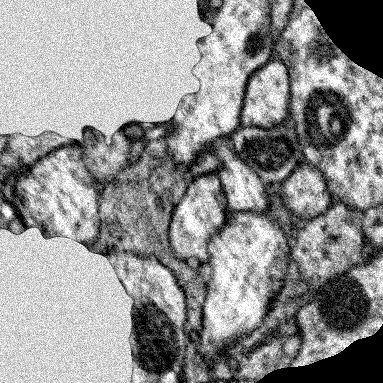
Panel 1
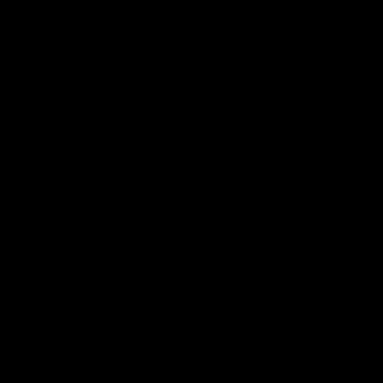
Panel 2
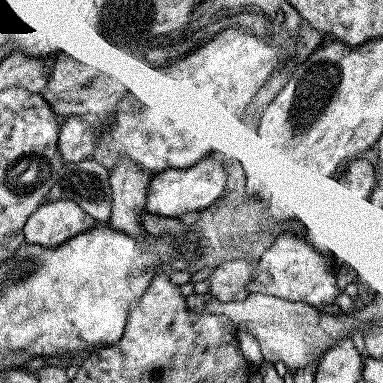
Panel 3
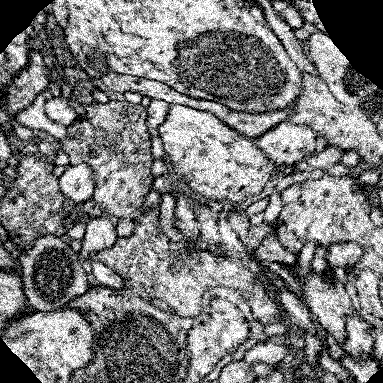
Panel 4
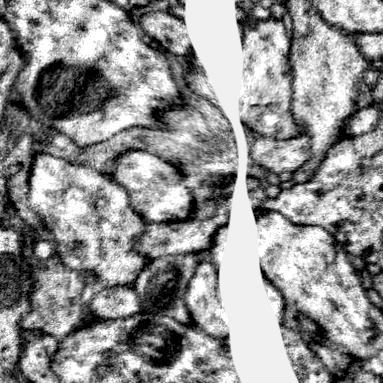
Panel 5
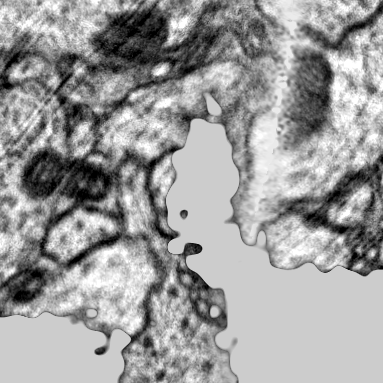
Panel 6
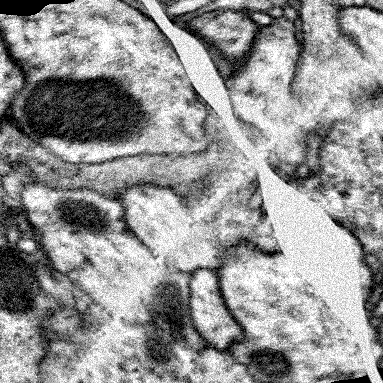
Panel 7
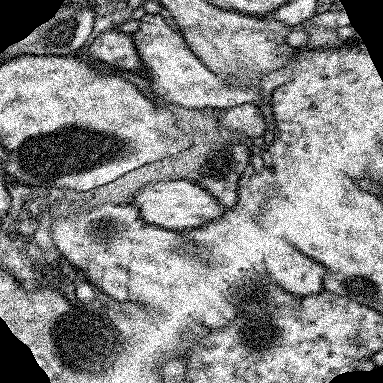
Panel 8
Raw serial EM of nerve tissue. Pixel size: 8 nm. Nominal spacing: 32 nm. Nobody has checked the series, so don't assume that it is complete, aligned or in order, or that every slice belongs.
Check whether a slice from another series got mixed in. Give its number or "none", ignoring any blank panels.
4

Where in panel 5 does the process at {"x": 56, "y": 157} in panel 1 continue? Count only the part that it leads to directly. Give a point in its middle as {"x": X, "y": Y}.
{"x": 259, "y": 77}

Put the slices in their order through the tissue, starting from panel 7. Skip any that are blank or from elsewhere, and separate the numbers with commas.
7, 8, 6, 5, 3, 1

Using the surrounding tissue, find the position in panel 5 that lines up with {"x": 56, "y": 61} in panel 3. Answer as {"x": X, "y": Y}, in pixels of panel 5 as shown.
{"x": 24, "y": 327}

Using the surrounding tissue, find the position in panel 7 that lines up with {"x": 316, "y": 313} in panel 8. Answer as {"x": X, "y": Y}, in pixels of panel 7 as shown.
{"x": 210, "y": 366}

